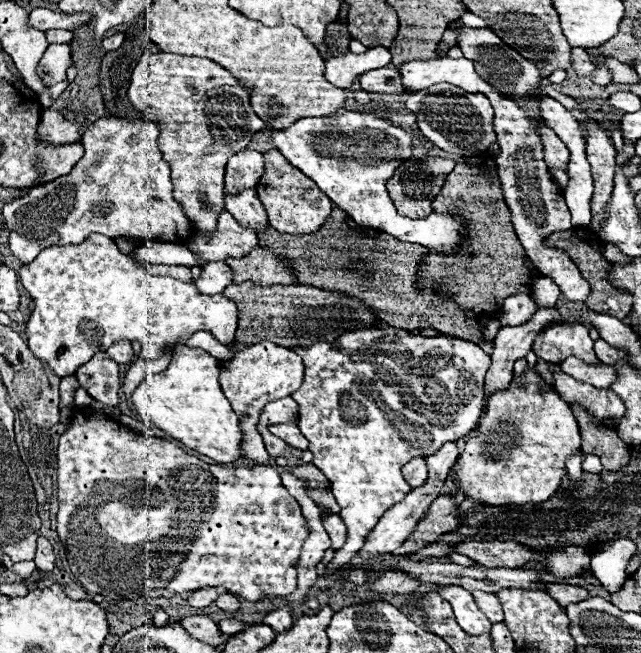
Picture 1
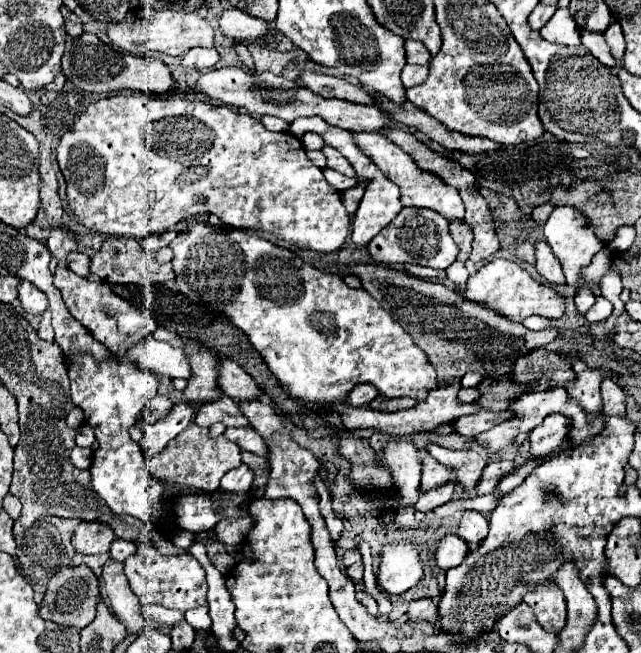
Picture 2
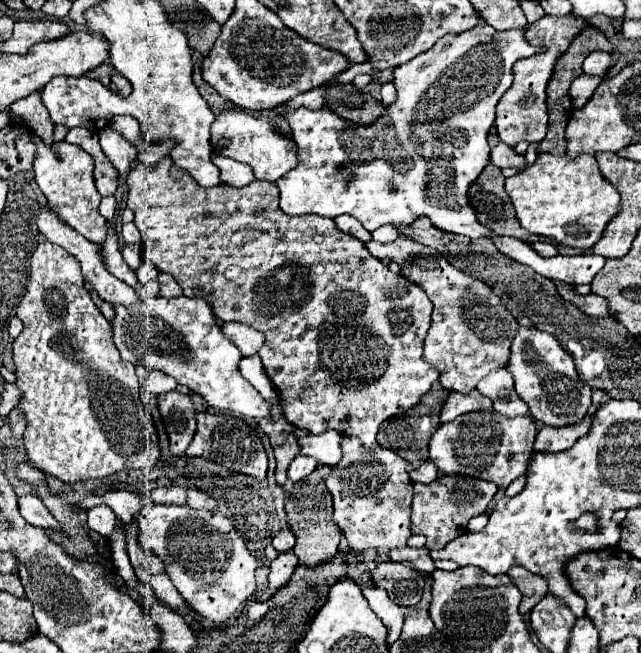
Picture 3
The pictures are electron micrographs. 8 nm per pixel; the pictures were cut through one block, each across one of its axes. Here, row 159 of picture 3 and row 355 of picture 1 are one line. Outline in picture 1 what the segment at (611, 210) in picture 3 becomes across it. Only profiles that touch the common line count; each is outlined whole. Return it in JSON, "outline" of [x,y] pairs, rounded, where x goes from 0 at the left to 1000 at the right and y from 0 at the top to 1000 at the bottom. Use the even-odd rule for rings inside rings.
{"outline":[[[886,487],[874,499],[858,499],[830,527],[839,548],[852,554],[874,557],[886,545],[902,545],[914,554],[933,554],[927,536],[927,521],[917,515],[917,502],[908,499],[902,487]]]}

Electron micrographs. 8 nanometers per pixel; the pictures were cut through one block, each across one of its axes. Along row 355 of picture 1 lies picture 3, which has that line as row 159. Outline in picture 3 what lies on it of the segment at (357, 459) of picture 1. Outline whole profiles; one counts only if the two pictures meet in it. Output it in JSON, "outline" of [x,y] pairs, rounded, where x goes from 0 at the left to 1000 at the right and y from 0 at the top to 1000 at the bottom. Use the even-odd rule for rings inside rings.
{"outline":[[[749,34],[749,37],[746,37],[743,43],[736,43],[736,46],[727,46],[727,49],[718,49],[718,52],[696,52],[693,58],[686,58],[686,61],[680,64],[680,70],[674,70],[674,77],[665,77],[661,83],[643,89],[643,92],[633,95],[630,101],[621,101],[621,104],[615,107],[615,132],[618,132],[621,153],[618,153],[612,162],[605,162],[605,165],[602,165],[605,175],[599,175],[599,181],[590,181],[580,193],[559,191],[552,190],[552,187],[537,187],[537,181],[530,181],[527,175],[521,175],[521,172],[512,168],[512,165],[480,168],[480,165],[474,165],[474,162],[468,162],[468,165],[462,165],[462,168],[446,172],[443,181],[446,181],[446,187],[452,190],[456,211],[459,211],[459,217],[462,217],[462,224],[465,224],[465,239],[468,239],[468,245],[465,245],[465,254],[462,254],[462,257],[456,257],[452,263],[446,263],[446,266],[443,266],[440,273],[434,273],[434,279],[431,279],[431,285],[434,285],[434,291],[437,291],[437,319],[440,319],[443,325],[449,325],[449,328],[459,328],[459,331],[465,331],[465,328],[496,328],[496,331],[505,331],[505,334],[524,334],[524,331],[530,331],[530,328],[546,328],[546,331],[552,331],[555,337],[562,337],[565,346],[568,346],[574,355],[580,355],[580,352],[587,352],[587,349],[593,349],[593,346],[599,346],[599,343],[643,343],[652,331],[668,331],[668,334],[677,340],[677,346],[683,346],[683,349],[693,352],[693,355],[708,355],[708,358],[721,358],[721,361],[730,361],[730,364],[752,364],[752,361],[768,364],[771,374],[777,377],[777,383],[780,383],[783,389],[789,389],[793,395],[799,395],[799,398],[805,398],[805,401],[811,401],[811,404],[827,407],[830,413],[836,413],[836,417],[839,417],[842,423],[849,423],[849,426],[880,429],[880,432],[886,432],[886,435],[920,435],[924,426],[927,426],[927,423],[936,417],[936,410],[942,407],[942,395],[939,395],[939,392],[930,392],[930,389],[902,389],[902,392],[842,395],[842,392],[830,383],[827,374],[821,374],[821,371],[814,371],[814,368],[805,368],[805,364],[768,358],[768,352],[761,352],[758,346],[752,346],[752,343],[746,340],[739,322],[730,315],[730,285],[746,273],[749,260],[758,254],[758,248],[761,248],[761,242],[764,242],[764,227],[761,227],[758,211],[761,211],[764,196],[771,193],[771,181],[774,181],[771,168],[774,168],[774,159],[777,159],[777,153],[783,150],[783,144],[786,144],[786,141],[796,135],[796,129],[799,129],[799,101],[802,101],[802,95],[805,95],[808,89],[821,89],[821,86],[830,86],[830,83],[833,83],[833,74],[821,64],[814,44],[777,49],[777,46],[771,46],[768,40]],[[630,196],[643,199],[643,208],[630,208]]]}

